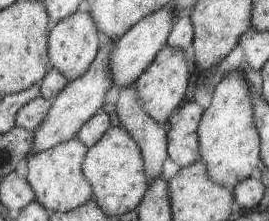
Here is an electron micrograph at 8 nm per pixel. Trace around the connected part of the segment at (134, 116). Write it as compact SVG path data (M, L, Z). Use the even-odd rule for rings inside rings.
M137 85L125 87L115 107L121 125L131 131L131 135L141 147L147 185L161 179L161 165L167 159L167 133L141 109Z

